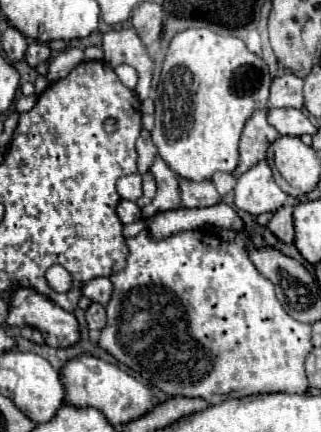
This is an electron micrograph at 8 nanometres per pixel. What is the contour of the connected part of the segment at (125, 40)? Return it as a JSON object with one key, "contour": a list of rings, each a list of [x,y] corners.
{"contour":[[[112,29],[104,35],[102,49],[106,49],[106,59],[104,59],[106,65],[118,67],[126,63],[138,71],[138,85],[134,91],[138,99],[144,101],[150,93],[154,61],[148,55],[146,47],[142,45],[138,33],[134,29]]]}

